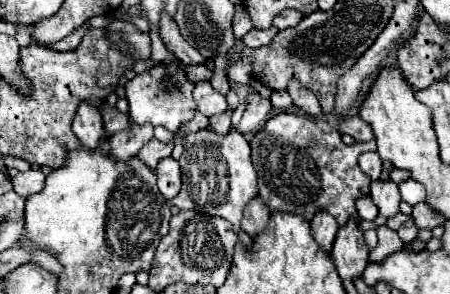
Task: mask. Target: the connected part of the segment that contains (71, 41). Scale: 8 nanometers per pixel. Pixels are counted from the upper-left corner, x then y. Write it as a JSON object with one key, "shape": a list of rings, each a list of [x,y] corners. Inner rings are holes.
{"shape":[[[83,24],[79,30],[75,30],[75,34],[69,34],[65,40],[61,40],[61,42],[53,42],[53,44],[47,44],[47,48],[59,50],[59,52],[73,50],[73,48],[81,42],[81,38],[83,38],[83,34],[85,34],[85,32],[87,32],[87,24]]]}

